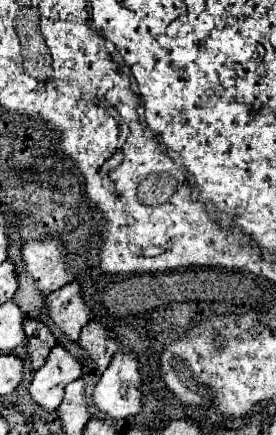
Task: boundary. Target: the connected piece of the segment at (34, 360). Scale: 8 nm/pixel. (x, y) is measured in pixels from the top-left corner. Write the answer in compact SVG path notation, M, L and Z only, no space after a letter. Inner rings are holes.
M24 320L24 334L26 334L26 350L32 364L32 370L38 370L44 364L48 352L54 348L54 336L46 328L46 324L36 320Z

